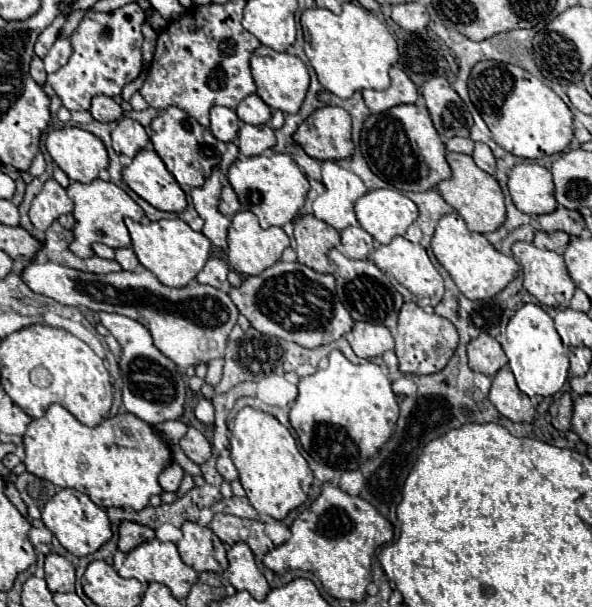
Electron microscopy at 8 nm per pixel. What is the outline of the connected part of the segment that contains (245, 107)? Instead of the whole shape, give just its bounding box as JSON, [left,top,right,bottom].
[236,95,272,125]

